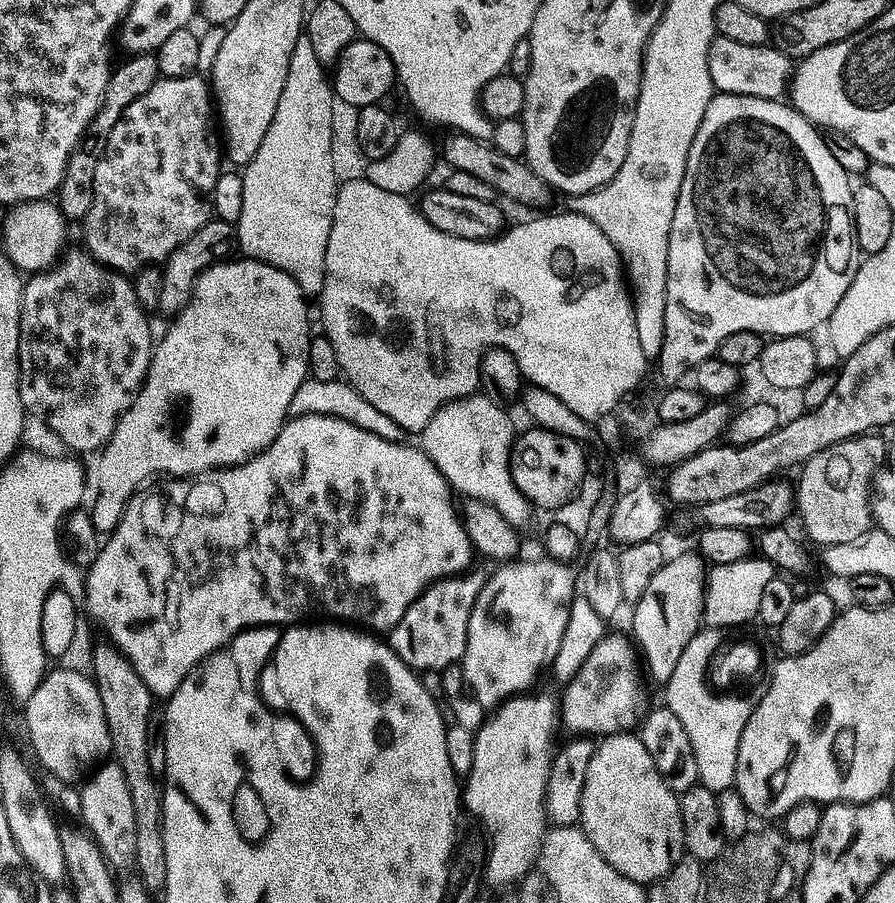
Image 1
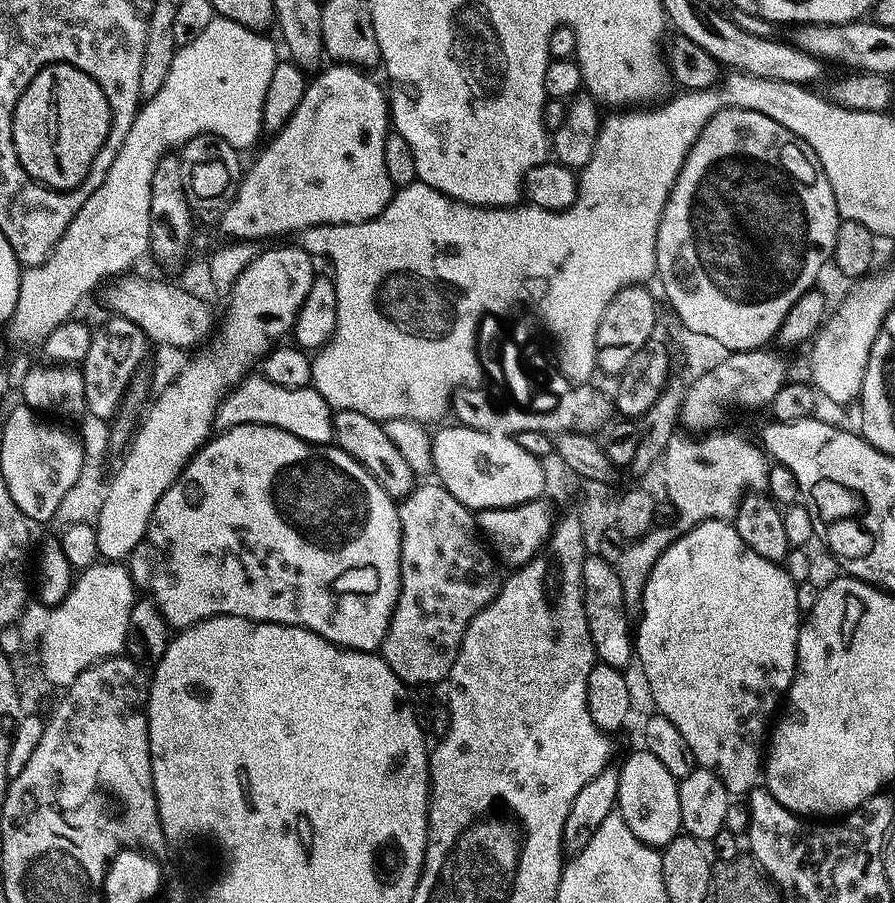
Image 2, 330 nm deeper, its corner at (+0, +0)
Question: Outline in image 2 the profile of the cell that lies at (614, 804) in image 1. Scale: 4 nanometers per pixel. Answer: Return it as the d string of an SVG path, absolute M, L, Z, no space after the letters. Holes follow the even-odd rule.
M639 750L620 768L618 814L644 844L657 850L667 848L682 832L682 802L678 802L680 781L647 750Z

